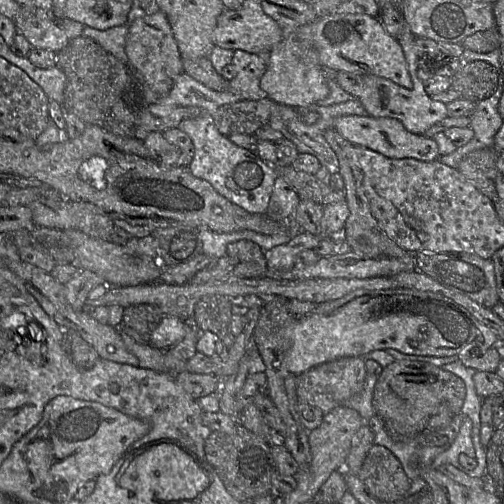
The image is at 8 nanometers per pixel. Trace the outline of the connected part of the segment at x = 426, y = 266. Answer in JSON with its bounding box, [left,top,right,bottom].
[416,252,498,309]

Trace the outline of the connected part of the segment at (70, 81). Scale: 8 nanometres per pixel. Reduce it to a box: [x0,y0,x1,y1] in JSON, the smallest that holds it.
[55,36,150,136]

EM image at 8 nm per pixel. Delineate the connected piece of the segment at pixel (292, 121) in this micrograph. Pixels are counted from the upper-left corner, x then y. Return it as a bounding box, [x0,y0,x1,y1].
[269,99,367,174]

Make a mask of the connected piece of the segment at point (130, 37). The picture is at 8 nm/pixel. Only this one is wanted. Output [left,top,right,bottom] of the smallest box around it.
[125,10,184,95]

